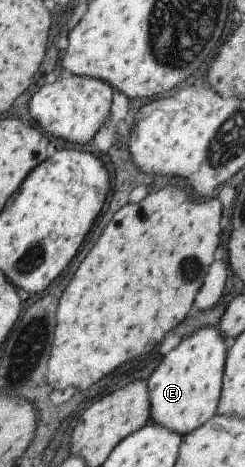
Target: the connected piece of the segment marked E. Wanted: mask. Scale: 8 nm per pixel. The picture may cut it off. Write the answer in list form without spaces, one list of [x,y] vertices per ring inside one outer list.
[[[211,323],[183,339],[163,356],[146,380],[149,400],[147,423],[185,436],[213,417],[220,398],[222,369],[228,345],[229,342],[220,334],[216,324]]]

